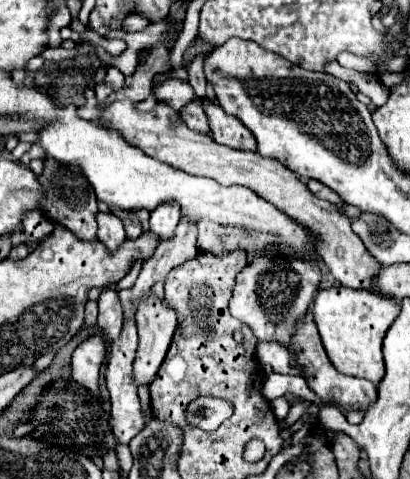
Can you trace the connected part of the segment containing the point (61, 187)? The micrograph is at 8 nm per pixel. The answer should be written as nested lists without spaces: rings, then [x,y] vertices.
[[[44,159],[44,173],[38,177],[38,181],[42,181],[46,191],[46,197],[42,201],[44,215],[50,221],[70,229],[80,241],[96,241],[98,239],[98,223],[96,223],[98,203],[90,183],[82,177],[82,173],[78,169],[60,165],[54,159]]]

